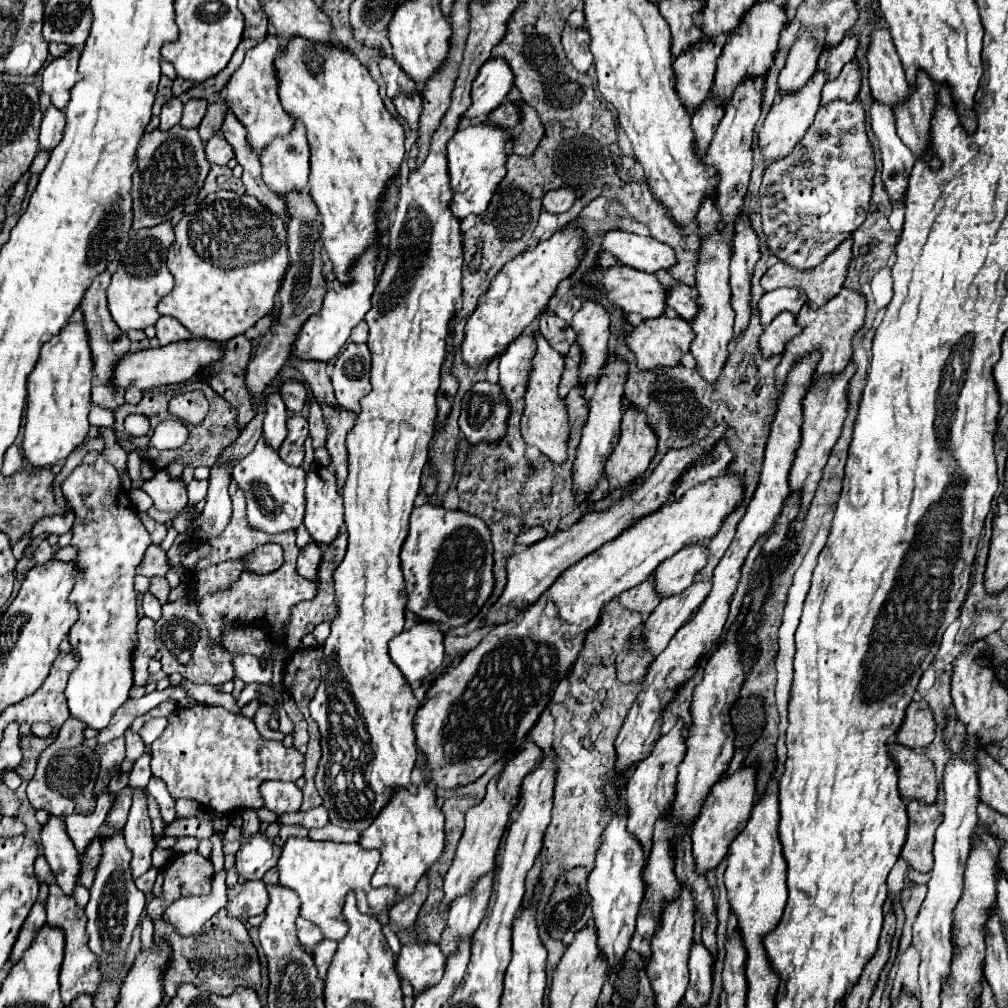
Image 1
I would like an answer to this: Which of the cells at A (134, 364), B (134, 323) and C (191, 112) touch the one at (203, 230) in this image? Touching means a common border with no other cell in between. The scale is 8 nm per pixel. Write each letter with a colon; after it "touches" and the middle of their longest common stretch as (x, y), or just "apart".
A: touches (191, 338)
B: touches (170, 274)
C: apart

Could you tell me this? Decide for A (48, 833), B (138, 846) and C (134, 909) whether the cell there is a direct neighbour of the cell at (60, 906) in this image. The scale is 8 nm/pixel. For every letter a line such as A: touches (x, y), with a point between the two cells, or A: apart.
A: touches (54, 876)
B: apart
C: touches (89, 946)

